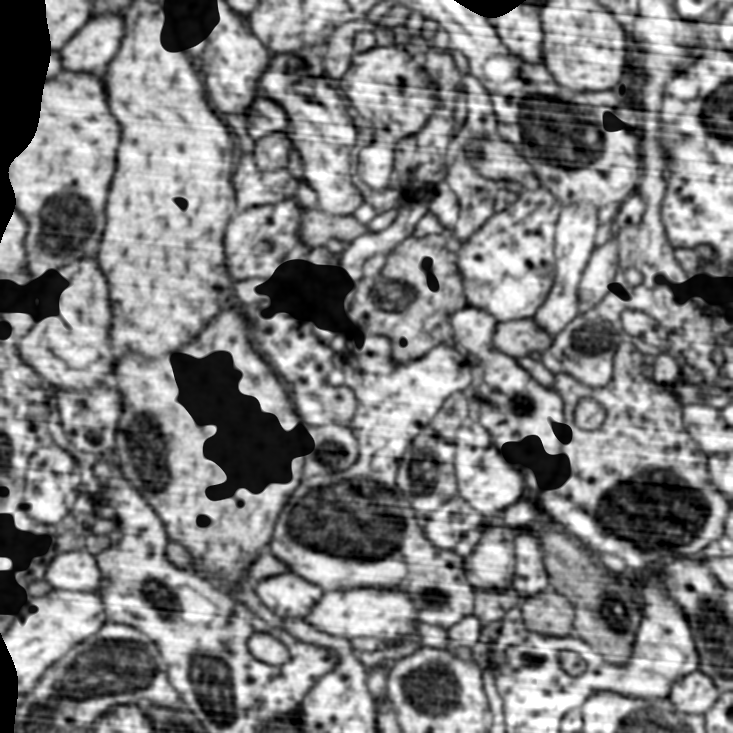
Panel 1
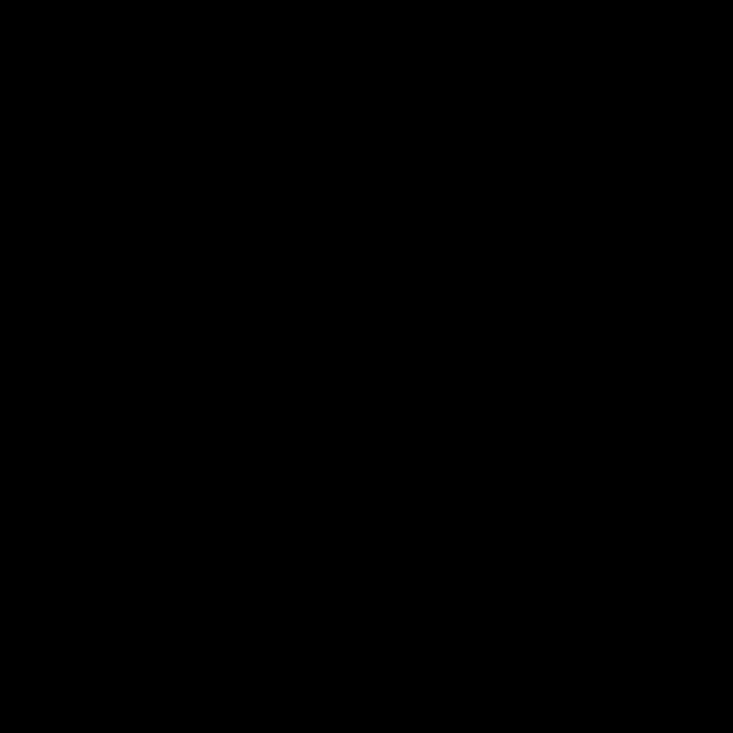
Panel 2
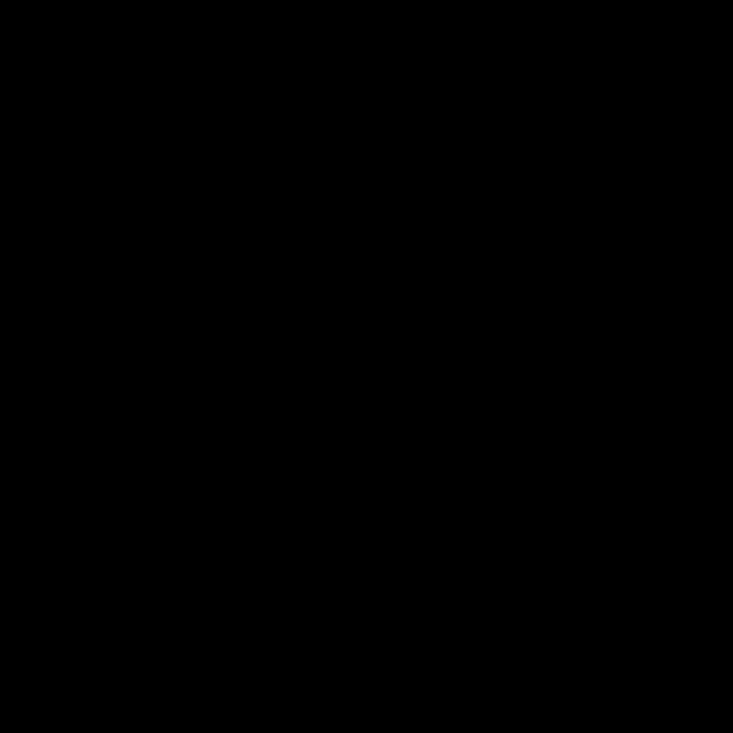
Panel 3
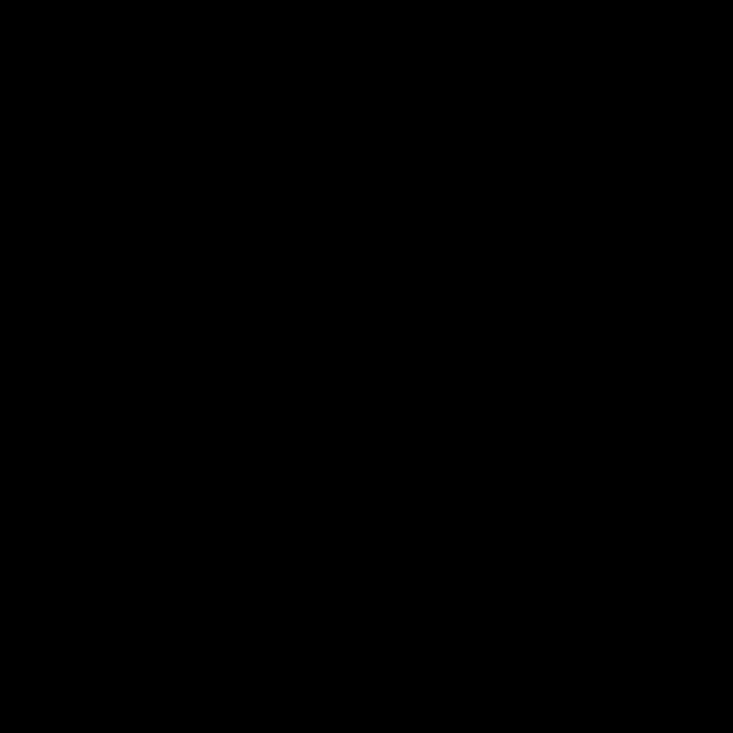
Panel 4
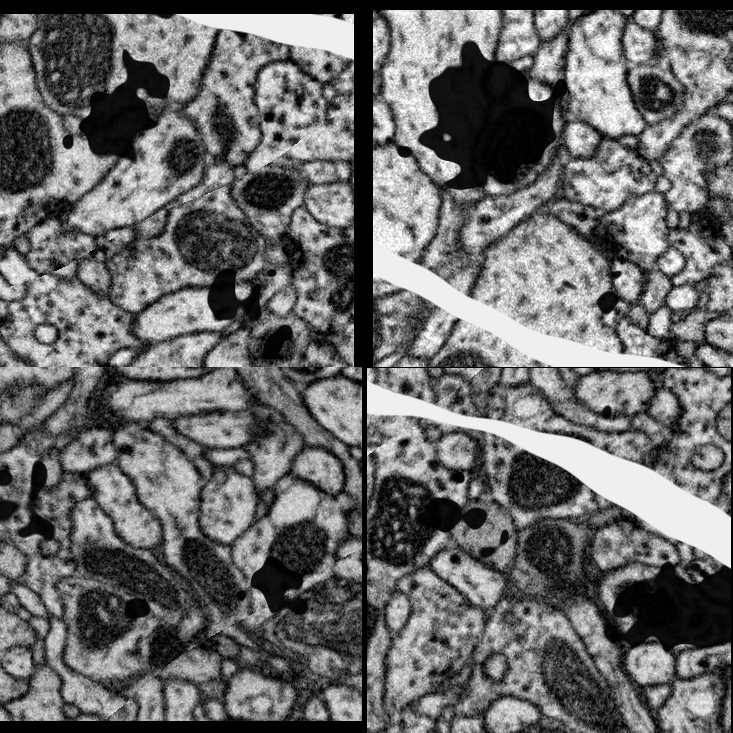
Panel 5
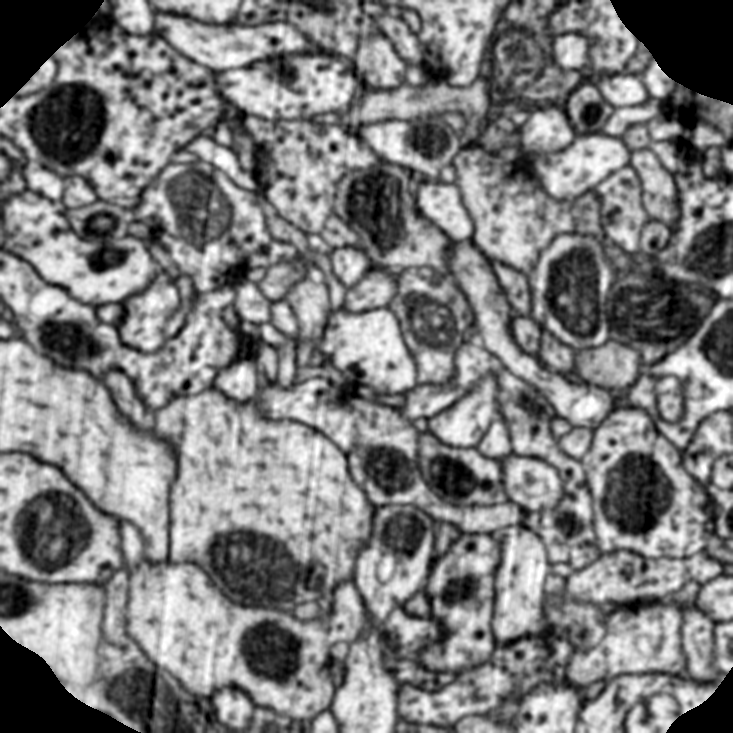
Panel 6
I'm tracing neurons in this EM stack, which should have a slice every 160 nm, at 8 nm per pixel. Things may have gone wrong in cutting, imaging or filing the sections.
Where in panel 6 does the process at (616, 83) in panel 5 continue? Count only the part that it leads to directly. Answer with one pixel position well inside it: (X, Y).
(39, 231)

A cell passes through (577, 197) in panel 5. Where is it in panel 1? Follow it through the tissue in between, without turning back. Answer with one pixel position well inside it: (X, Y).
(256, 188)

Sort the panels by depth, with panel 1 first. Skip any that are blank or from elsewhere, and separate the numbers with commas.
1, 6, 5

